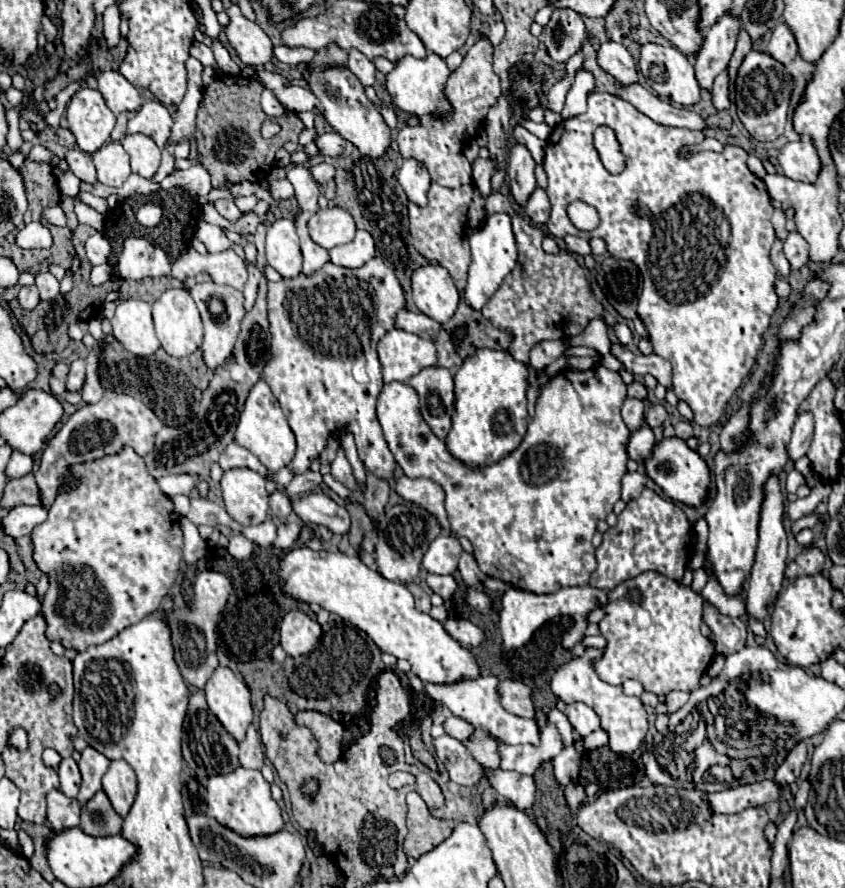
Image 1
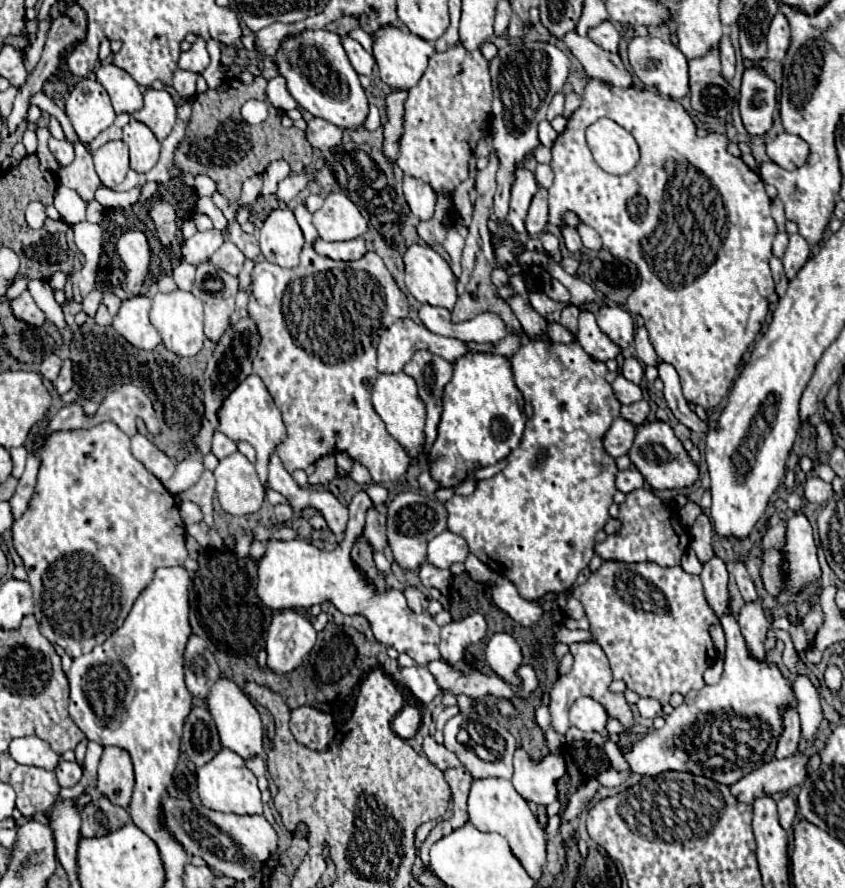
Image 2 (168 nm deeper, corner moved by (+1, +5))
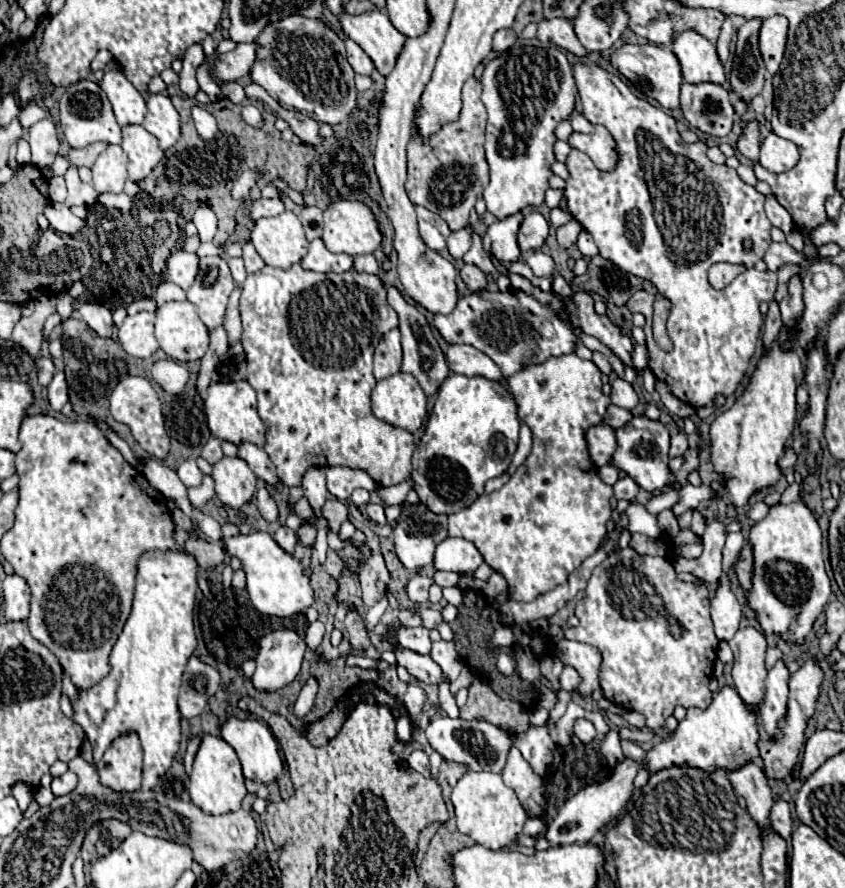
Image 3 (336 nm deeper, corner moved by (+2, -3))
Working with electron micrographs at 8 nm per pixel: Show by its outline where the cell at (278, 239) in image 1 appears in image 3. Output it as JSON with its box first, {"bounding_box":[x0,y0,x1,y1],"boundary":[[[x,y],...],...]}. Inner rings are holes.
{"bounding_box":[251,211,309,269],"boundary":[[[291,211],[259,219],[251,231],[251,243],[261,259],[277,269],[289,269],[293,263],[299,263],[309,247],[301,221]]]}

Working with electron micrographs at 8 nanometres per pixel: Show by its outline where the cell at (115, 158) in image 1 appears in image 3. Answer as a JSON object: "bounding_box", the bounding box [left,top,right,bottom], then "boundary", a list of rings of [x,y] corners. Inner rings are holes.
{"bounding_box":[93,145,127,193],"boundary":[[[109,145],[93,165],[93,187],[99,193],[121,193],[127,181],[127,155],[119,145]]]}

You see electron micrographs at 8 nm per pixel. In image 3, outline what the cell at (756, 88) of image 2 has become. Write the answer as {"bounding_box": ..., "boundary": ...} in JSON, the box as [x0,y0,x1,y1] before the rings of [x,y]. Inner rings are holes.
{"bounding_box":[737,119,761,161],"boundary":[[[751,119],[751,121],[747,121],[747,125],[743,127],[743,133],[741,133],[739,141],[737,141],[737,149],[739,149],[745,157],[757,161],[757,159],[759,159],[759,145],[761,145],[759,121],[757,121],[757,119]]]}

